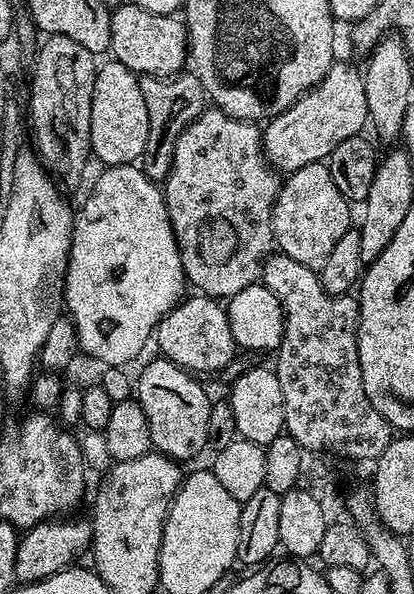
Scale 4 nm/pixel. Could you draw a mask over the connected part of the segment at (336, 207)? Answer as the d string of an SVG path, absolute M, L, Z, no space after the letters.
M325 163L309 164L289 173L274 203L274 242L277 251L288 258L296 258L300 266L321 270L324 262L328 262L328 254L332 254L332 246L336 246L336 242L340 242L340 238L344 238L346 231L352 227L350 211L350 201L340 194L340 190L336 190L336 182L332 182L332 174Z

